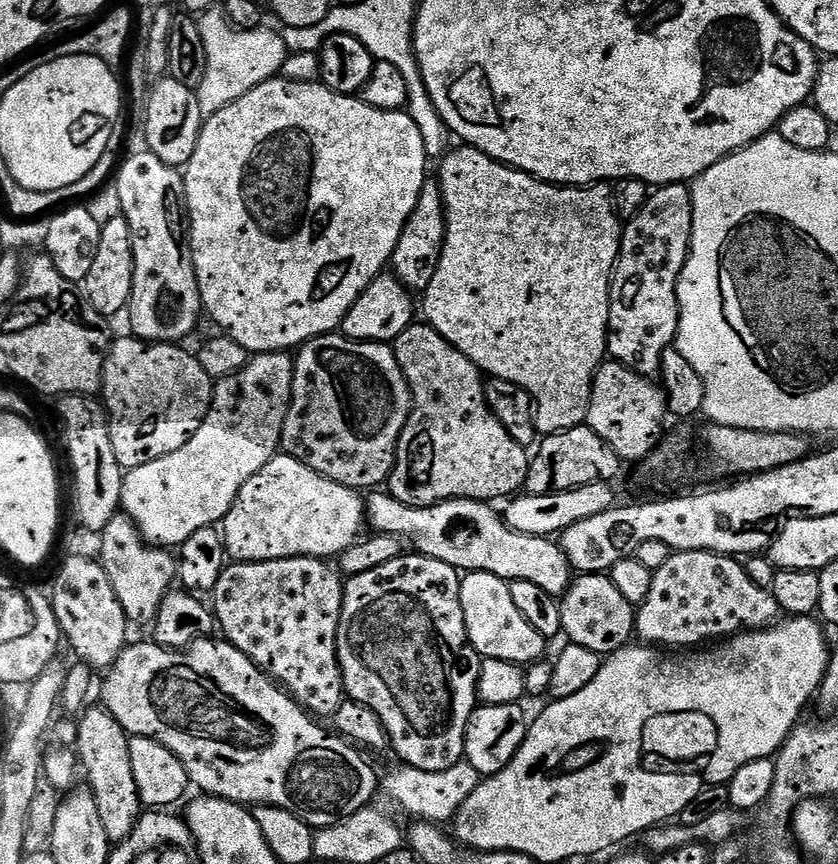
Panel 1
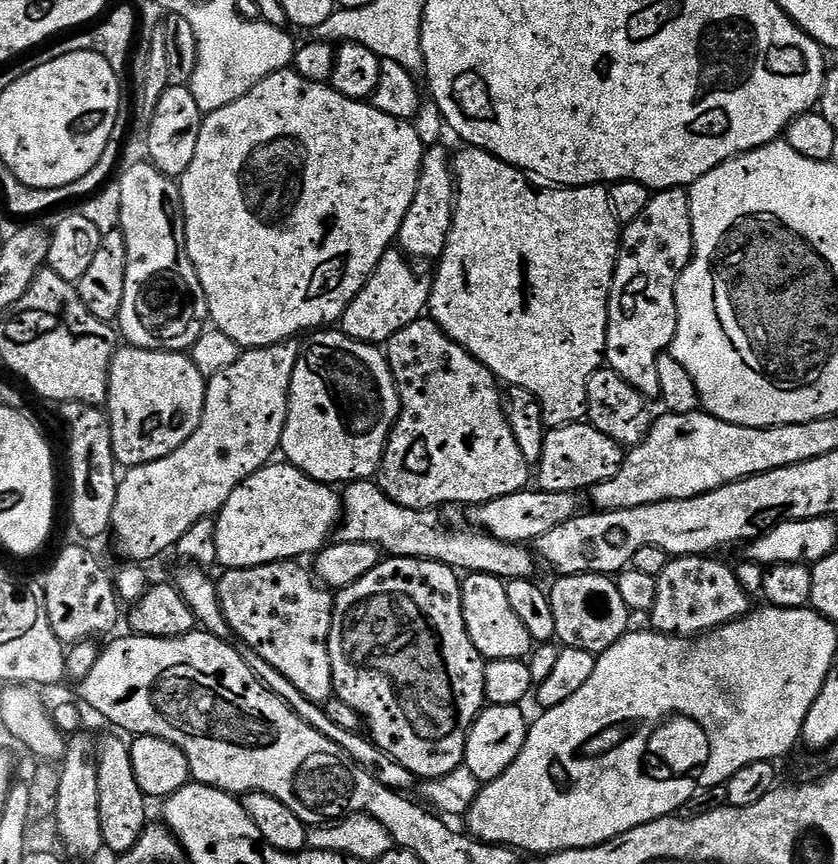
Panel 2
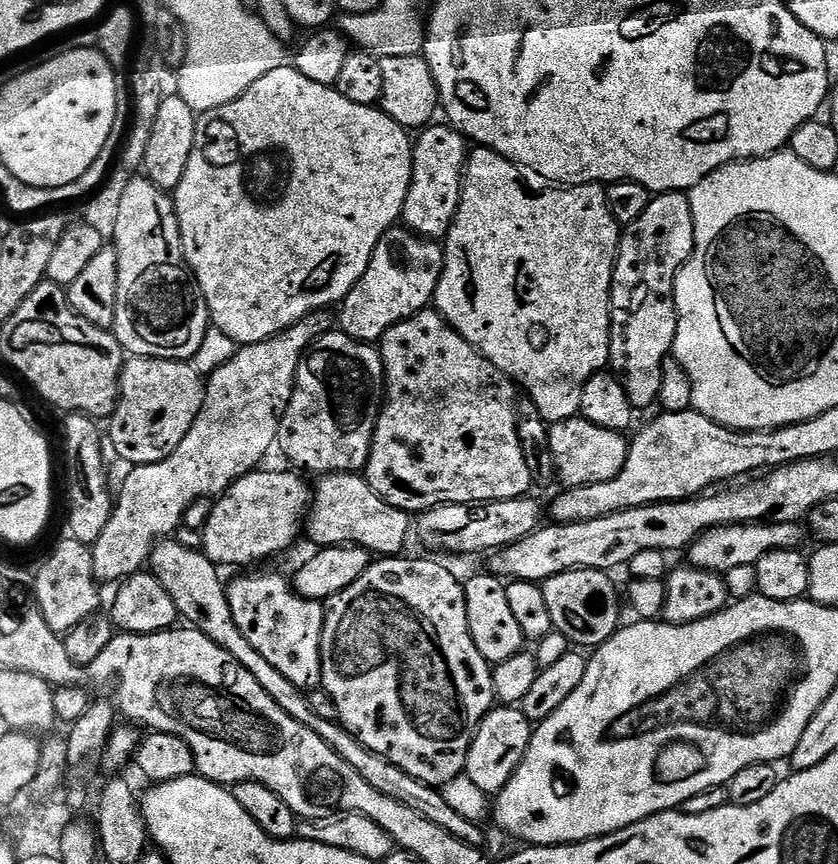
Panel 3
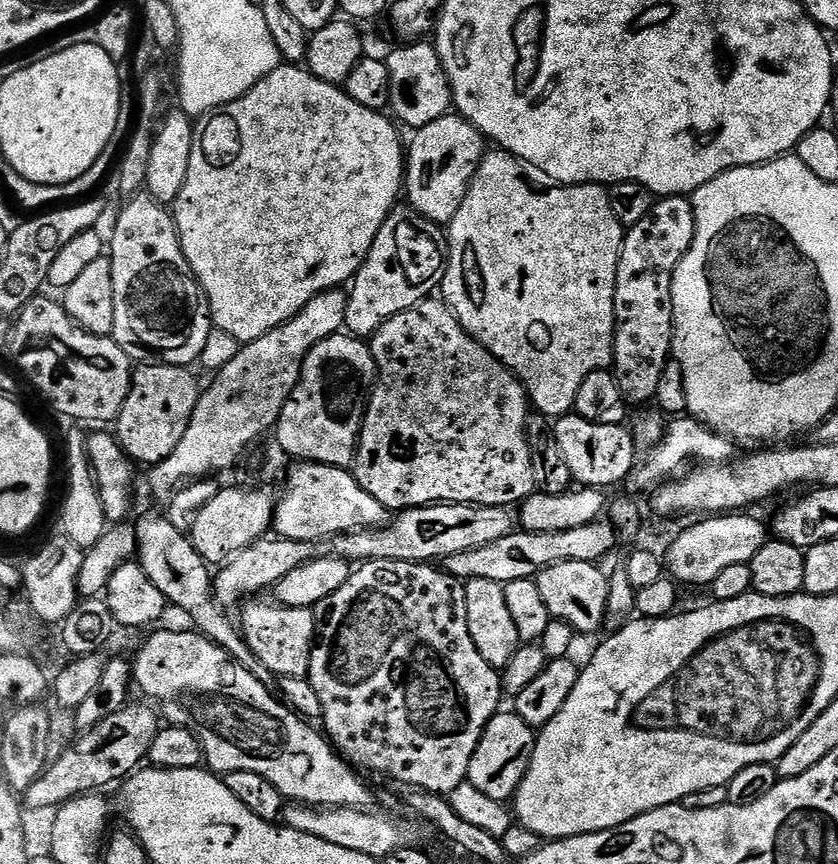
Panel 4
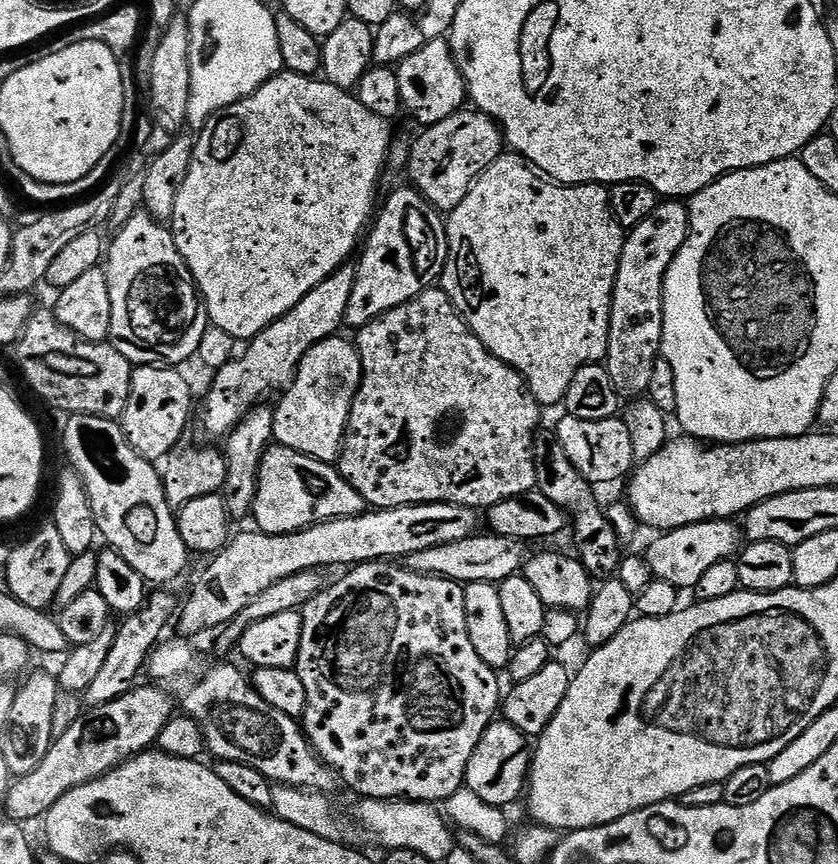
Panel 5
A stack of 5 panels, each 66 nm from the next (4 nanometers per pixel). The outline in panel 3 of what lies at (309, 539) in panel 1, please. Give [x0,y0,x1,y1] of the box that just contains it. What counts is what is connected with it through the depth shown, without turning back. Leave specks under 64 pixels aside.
[202,470,310,566]

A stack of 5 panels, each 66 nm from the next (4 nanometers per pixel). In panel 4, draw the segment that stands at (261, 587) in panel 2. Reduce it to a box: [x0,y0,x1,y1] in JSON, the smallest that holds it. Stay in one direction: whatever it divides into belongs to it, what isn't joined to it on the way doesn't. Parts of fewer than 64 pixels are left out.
[242,599,316,678]

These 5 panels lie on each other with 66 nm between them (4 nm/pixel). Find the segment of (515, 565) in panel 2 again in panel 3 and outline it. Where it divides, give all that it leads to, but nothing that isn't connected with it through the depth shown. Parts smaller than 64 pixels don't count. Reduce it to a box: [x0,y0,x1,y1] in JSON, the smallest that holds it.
[306,472,414,558]

